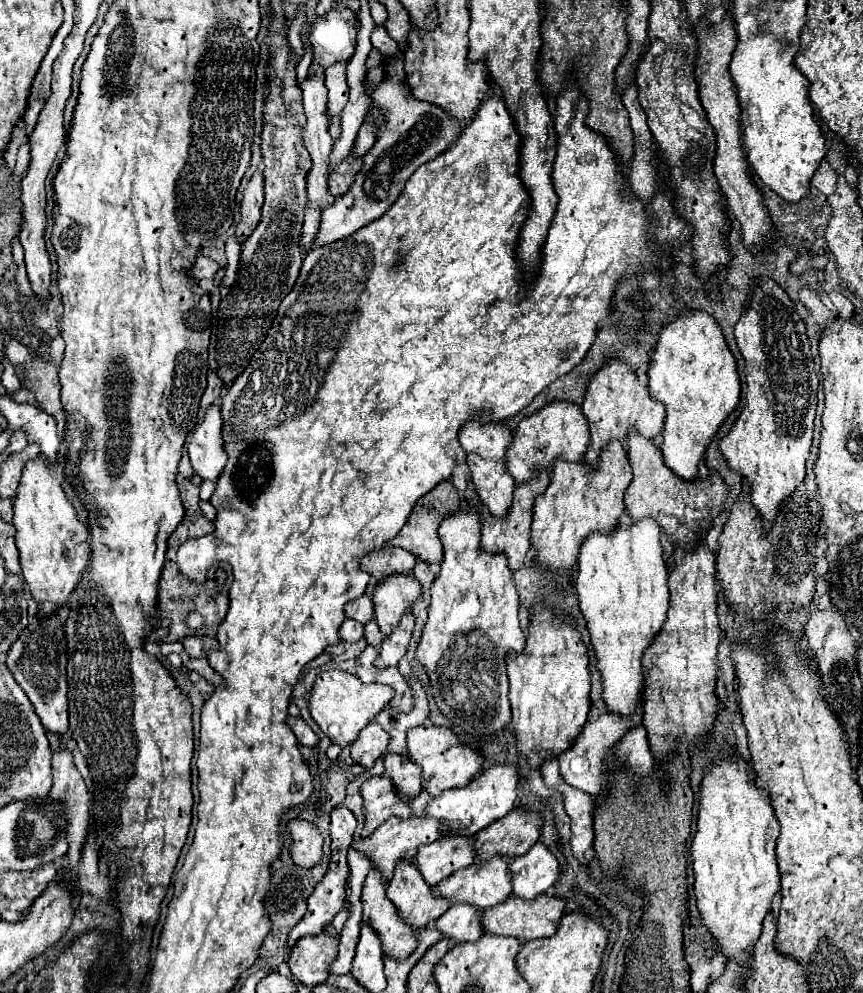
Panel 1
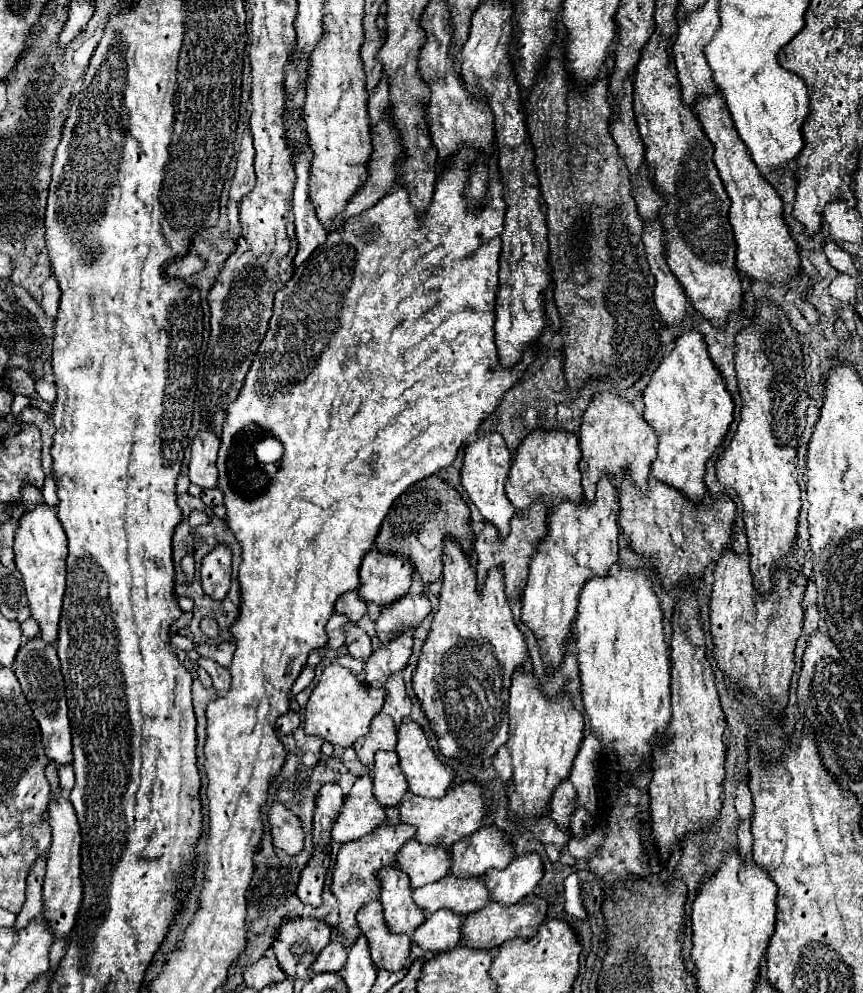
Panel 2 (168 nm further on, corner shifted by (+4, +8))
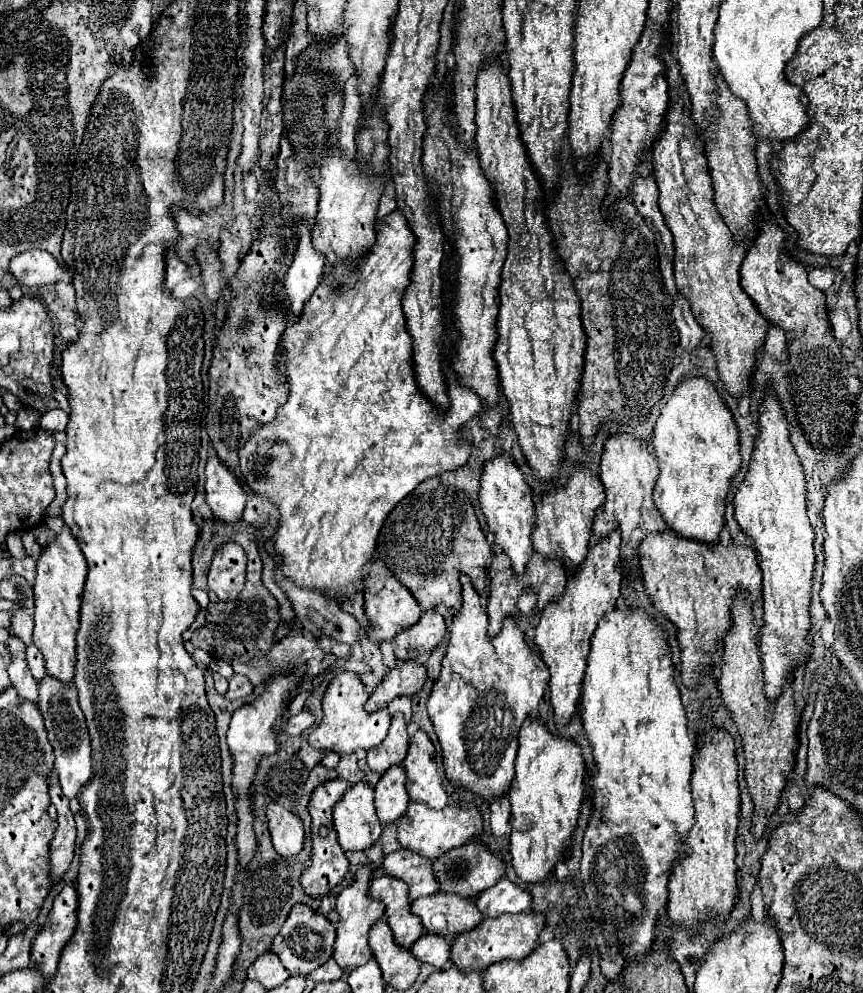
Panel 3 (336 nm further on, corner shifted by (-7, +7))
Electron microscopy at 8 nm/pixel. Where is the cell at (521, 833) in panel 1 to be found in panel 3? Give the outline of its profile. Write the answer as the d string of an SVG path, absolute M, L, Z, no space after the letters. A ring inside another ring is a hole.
M472 841L472 843L466 843L462 847L450 849L448 853L440 855L434 861L434 877L440 885L440 891L450 891L450 893L456 893L464 899L478 897L478 893L496 885L502 875L504 875L502 857L496 853L490 853L490 849L486 845L482 845L480 841Z

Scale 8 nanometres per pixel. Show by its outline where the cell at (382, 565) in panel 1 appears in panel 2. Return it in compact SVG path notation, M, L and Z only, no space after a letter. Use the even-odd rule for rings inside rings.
M369 550L361 562L359 596L379 606L391 604L409 592L413 582L413 562L407 556Z

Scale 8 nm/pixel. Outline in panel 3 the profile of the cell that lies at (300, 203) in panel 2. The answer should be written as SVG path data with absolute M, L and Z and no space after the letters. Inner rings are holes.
M302 223L300 225L300 243L296 247L290 269L286 271L286 275L282 279L286 301L290 305L288 309L296 317L300 317L308 297L312 297L316 285L322 281L322 267L324 267L324 255L320 255L312 247L310 231L308 231L306 223Z

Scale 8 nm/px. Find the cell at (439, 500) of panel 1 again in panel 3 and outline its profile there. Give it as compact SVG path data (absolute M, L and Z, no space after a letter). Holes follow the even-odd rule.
M438 477L420 483L392 509L380 529L376 551L424 611L436 605L458 611L462 607L460 575L466 575L476 591L488 597L486 581L492 547L480 529L470 499L458 487L446 485Z

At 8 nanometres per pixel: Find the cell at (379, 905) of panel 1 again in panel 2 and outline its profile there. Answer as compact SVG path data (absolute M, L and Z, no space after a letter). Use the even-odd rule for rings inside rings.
M371 900L357 912L357 924L369 940L369 950L373 964L391 972L397 972L405 966L409 958L411 938L405 934L389 932L385 916L381 912L381 900Z

